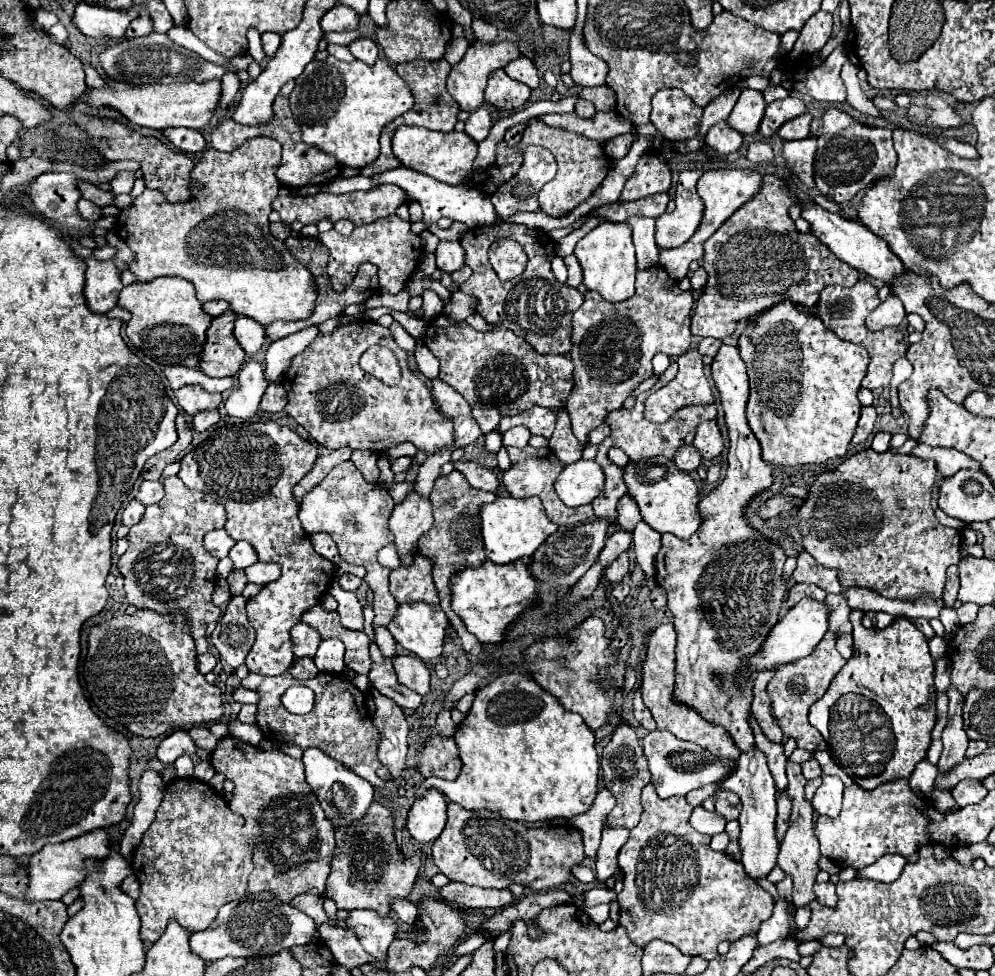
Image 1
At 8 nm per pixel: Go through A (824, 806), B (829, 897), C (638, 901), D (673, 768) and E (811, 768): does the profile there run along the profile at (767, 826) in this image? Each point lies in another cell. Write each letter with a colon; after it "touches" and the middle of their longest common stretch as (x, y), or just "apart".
A: apart
B: apart
C: touches (744, 873)
D: touches (732, 772)
E: apart

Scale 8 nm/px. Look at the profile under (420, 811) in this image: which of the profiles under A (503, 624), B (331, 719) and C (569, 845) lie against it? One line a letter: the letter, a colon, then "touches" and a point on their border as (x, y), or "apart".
A: apart
B: apart
C: touches (445, 823)

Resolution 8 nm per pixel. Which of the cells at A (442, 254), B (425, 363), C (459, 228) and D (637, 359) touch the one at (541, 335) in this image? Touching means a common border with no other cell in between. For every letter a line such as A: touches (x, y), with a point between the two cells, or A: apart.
A: touches (463, 250)
B: apart
C: touches (463, 234)
D: touches (571, 324)

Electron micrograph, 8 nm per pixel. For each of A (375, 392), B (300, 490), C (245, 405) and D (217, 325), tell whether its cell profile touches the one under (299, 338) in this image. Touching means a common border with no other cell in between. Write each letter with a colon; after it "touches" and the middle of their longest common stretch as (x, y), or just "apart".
A: touches (297, 354)
B: apart
C: touches (264, 376)
D: apart

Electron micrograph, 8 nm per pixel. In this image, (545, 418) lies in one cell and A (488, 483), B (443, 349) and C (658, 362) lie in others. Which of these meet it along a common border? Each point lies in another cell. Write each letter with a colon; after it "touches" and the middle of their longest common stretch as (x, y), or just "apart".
A: apart
B: touches (522, 412)
C: apart

